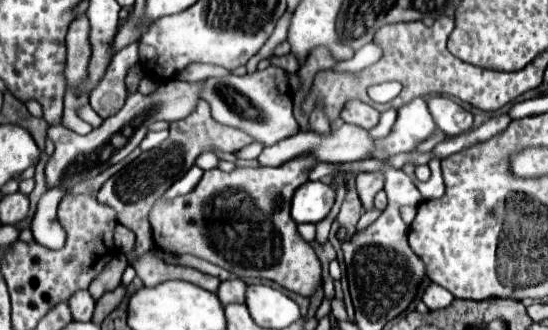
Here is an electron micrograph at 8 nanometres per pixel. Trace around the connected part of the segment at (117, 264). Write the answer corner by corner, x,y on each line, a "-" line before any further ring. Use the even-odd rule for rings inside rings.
123,255
115,257
115,259
103,269
103,275
99,275
99,279
95,279
95,283
91,283
91,287
89,287
91,297
97,301
103,293
117,289
119,283
121,283
121,275
123,275
125,267
127,267
127,259
125,259

